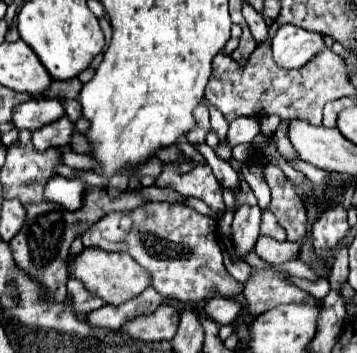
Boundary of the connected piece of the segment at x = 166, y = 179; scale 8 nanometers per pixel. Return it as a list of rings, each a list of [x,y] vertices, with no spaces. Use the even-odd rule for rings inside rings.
[[[184,159],[172,163],[172,165],[164,165],[160,177],[156,179],[156,185],[160,187],[172,187],[174,191],[186,195],[186,197],[198,197],[202,199],[206,205],[210,205],[214,211],[224,209],[224,201],[222,201],[222,185],[218,183],[218,179],[214,177],[210,165],[200,165],[194,161],[194,171],[180,175],[178,173],[178,165]]]

